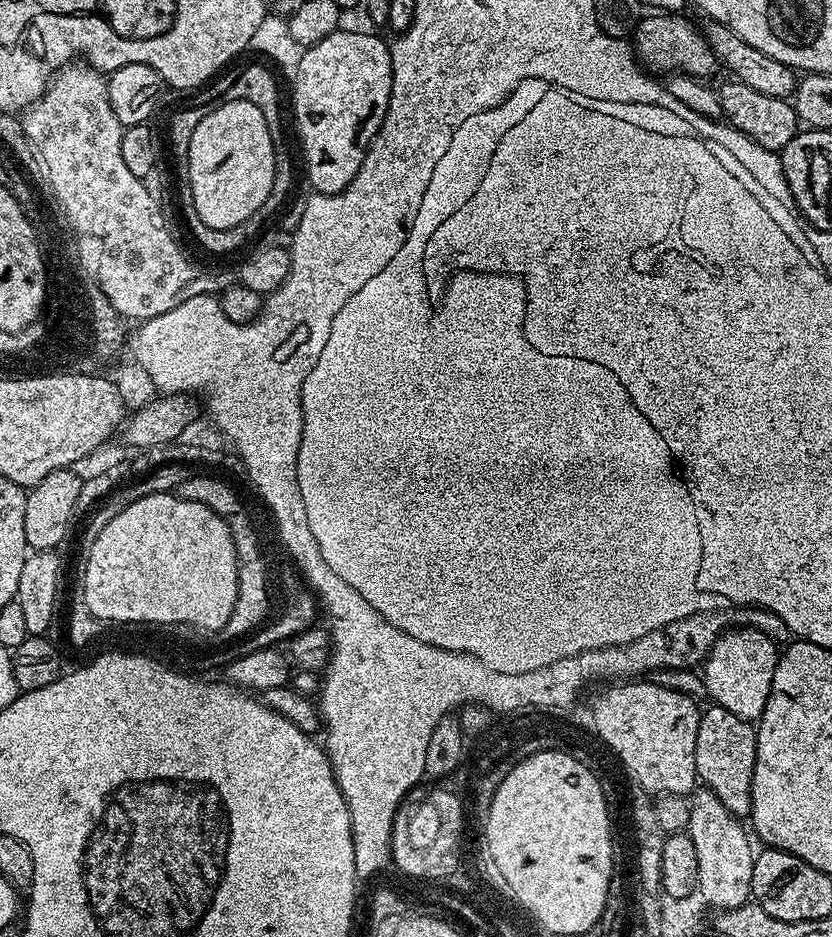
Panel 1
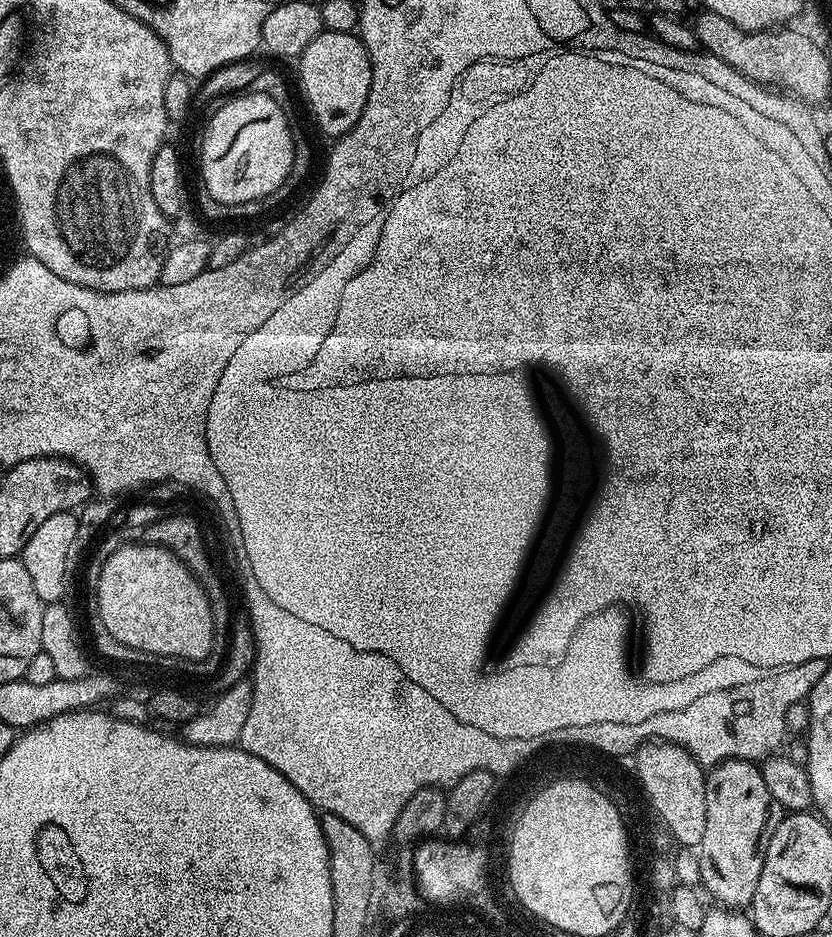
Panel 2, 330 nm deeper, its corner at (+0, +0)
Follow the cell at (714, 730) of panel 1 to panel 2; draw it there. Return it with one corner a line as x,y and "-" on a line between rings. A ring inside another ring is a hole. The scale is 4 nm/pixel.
724,760
715,765
706,776
706,834
698,849
701,864
701,885
709,897
717,900
717,905
729,910
744,910
758,890
758,877
762,874
762,862
766,862
766,850
770,838
780,825
782,812
772,800
766,786
763,771
751,760

